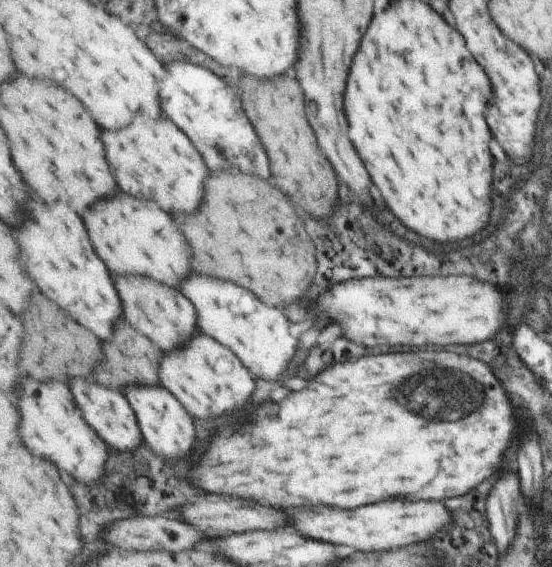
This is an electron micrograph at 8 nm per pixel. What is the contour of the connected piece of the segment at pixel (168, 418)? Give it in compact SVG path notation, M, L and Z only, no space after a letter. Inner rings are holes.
M139 383L129 385L124 392L130 399L135 414L138 415L145 442L151 444L157 454L165 458L173 458L175 462L191 454L193 444L195 444L195 434L197 434L194 418L186 406L170 390L167 390L167 387L161 384L149 386Z

